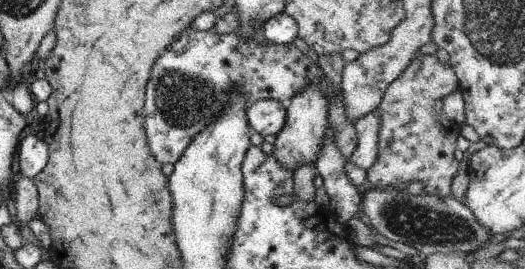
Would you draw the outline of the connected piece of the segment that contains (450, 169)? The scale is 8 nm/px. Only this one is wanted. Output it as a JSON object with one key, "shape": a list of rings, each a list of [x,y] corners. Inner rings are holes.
{"shape":[[[415,54],[415,58],[403,69],[393,82],[387,85],[383,98],[377,105],[379,114],[379,128],[377,128],[377,160],[366,170],[366,182],[372,188],[404,187],[409,182],[421,182],[423,193],[449,197],[451,194],[451,181],[459,170],[459,162],[453,157],[456,149],[455,139],[458,130],[452,129],[451,122],[444,116],[441,106],[442,100],[458,88],[455,73],[447,63],[441,63],[434,55]]]}

